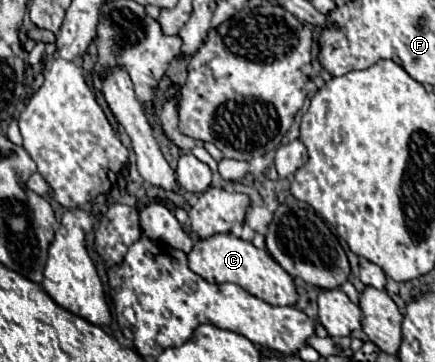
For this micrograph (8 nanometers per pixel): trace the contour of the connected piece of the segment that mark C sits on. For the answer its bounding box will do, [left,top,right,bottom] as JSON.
[187,234,297,306]

